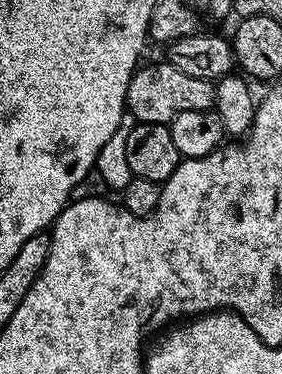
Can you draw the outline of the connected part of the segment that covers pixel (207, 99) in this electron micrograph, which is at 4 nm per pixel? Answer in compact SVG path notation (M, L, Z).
M161 59L158 65L142 64L133 74L127 87L125 100L127 112L139 123L159 123L168 125L182 111L207 111L214 108L216 91L214 82L207 79L195 79L195 75L187 75L179 71L179 67Z

